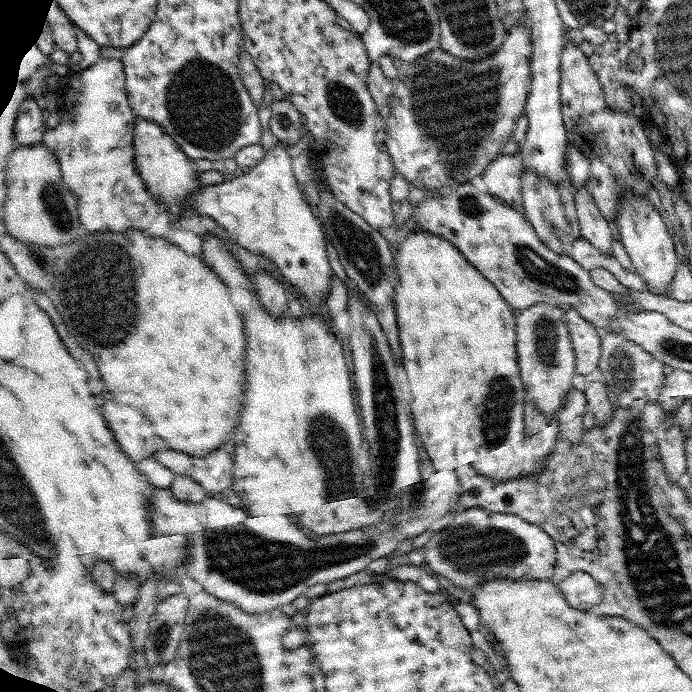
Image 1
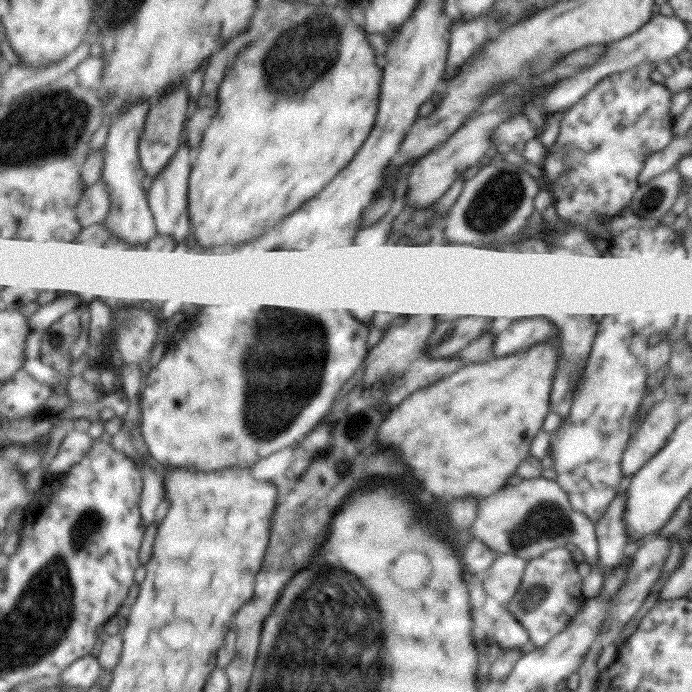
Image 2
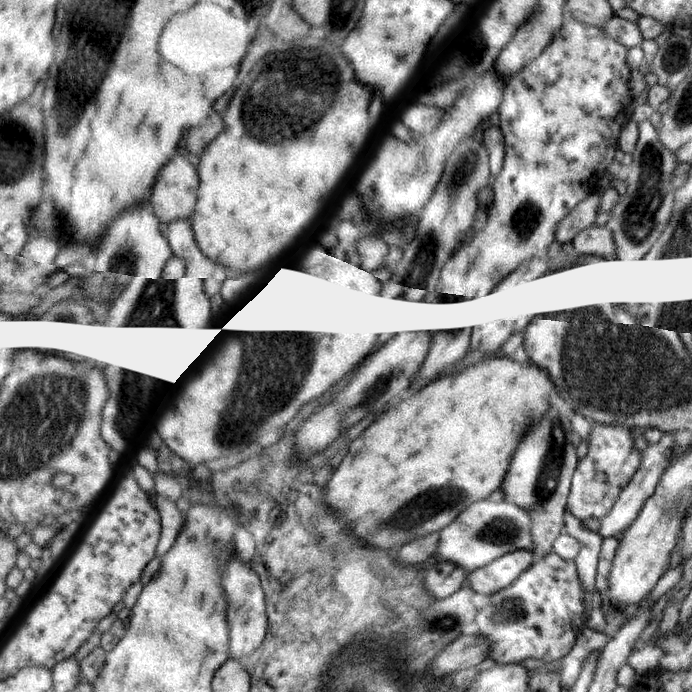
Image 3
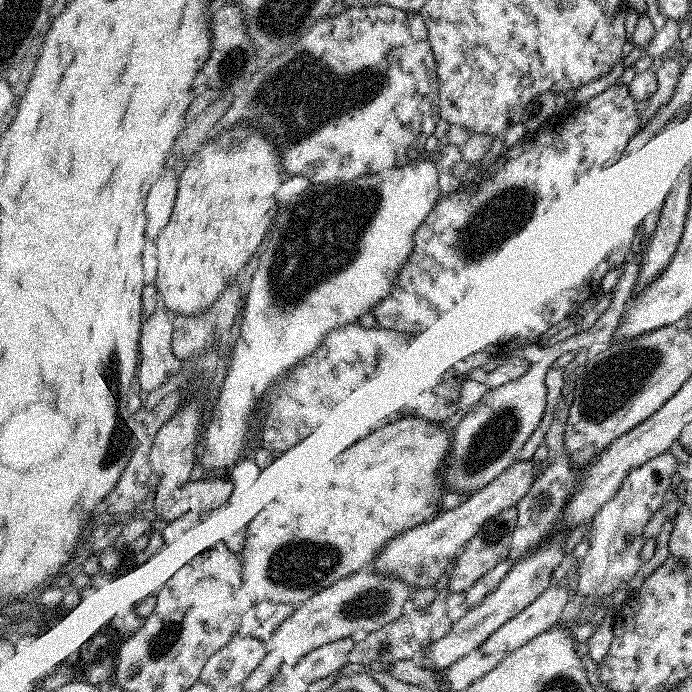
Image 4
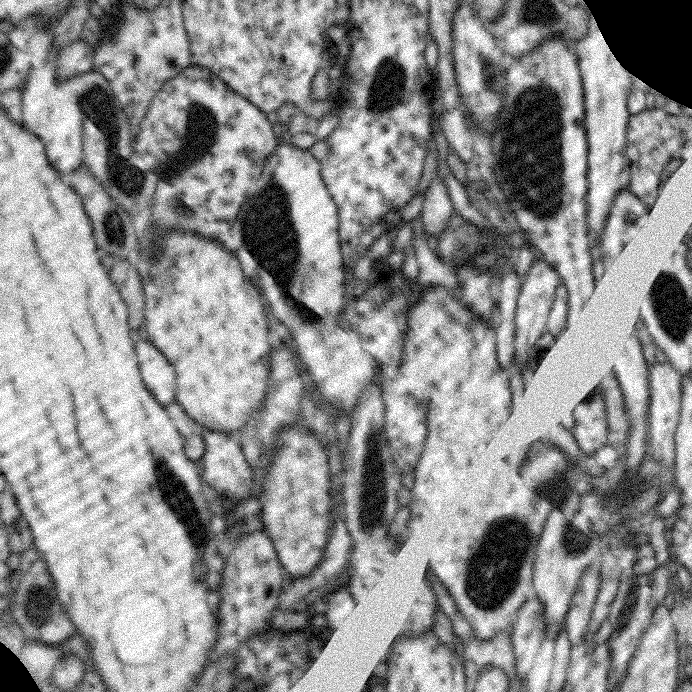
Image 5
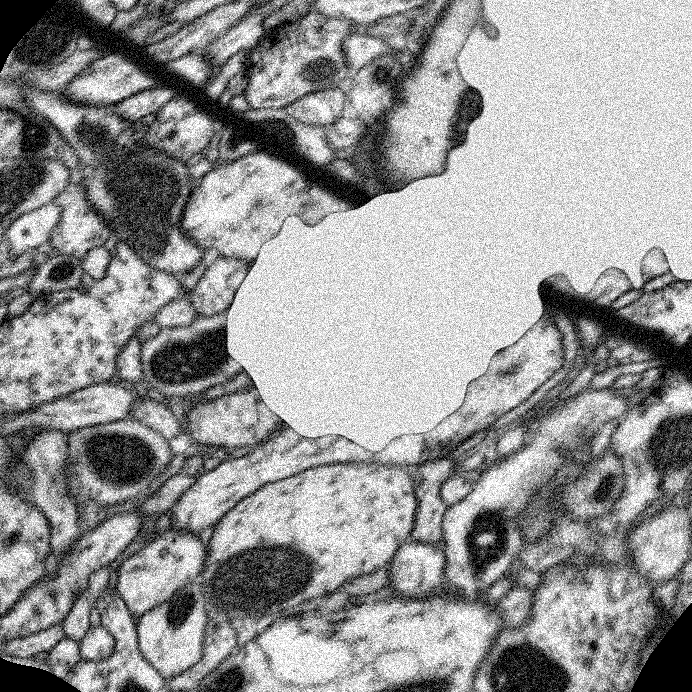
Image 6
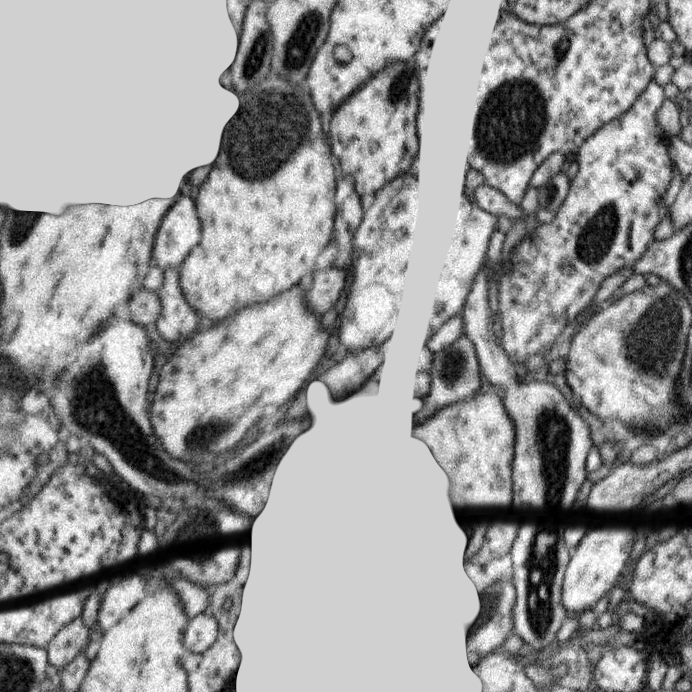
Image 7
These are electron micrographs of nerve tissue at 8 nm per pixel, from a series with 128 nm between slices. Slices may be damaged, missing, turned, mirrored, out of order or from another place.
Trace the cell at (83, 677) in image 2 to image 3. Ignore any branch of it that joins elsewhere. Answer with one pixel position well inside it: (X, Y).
(34, 687)

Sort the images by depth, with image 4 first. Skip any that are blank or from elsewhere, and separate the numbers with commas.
4, 5, 7, 1, 3, 6, 2

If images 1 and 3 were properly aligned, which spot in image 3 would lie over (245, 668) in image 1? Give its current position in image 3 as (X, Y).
(44, 447)

